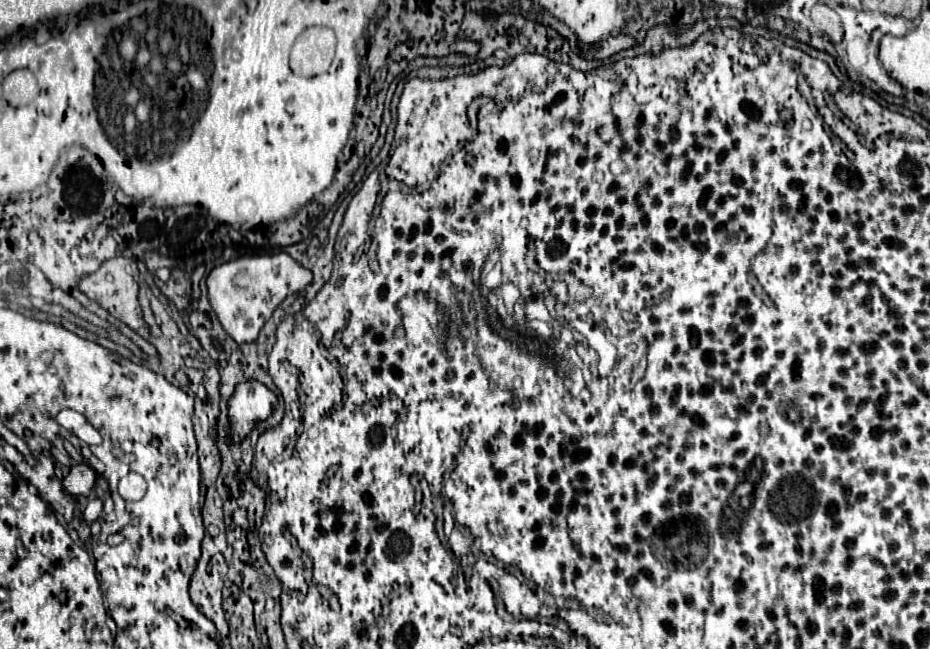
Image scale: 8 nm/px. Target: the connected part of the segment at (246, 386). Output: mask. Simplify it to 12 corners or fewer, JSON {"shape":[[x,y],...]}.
{"shape":[[259,381],[235,387],[229,401],[233,441],[267,419],[277,397]]}

